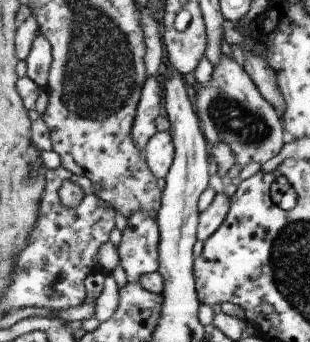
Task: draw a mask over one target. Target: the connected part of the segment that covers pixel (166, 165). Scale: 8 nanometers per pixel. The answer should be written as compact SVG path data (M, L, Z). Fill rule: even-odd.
M159 131L148 142L144 154L152 174L156 178L167 179L175 160L175 143L171 132Z

